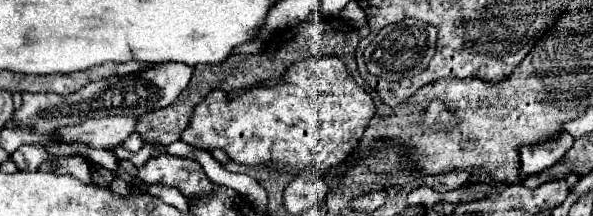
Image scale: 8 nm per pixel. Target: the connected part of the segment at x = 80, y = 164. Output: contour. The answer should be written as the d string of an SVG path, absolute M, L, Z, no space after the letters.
M84 157L58 159L58 165L56 165L54 173L58 173L58 175L70 173L70 175L82 179L84 183L92 183L92 177L90 177L90 163L88 163L88 159L84 159Z

